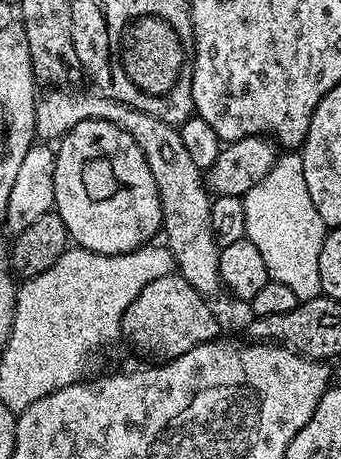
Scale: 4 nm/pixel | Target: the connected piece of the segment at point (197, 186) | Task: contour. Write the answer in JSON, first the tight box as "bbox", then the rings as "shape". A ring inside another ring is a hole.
{"bbox":[36,88,222,296],"shape":[[[52,88],[49,89],[52,90],[49,94],[39,95],[36,103],[37,139],[59,140],[86,120],[106,120],[122,128],[122,132],[126,132],[132,137],[134,144],[142,148],[142,156],[146,156],[146,164],[150,164],[150,176],[154,176],[162,204],[162,238],[176,262],[176,270],[200,294],[211,296],[221,293],[222,283],[218,272],[220,247],[216,245],[210,228],[212,198],[205,177],[194,160],[190,160],[182,144],[179,129],[146,112],[130,108],[113,98],[106,98],[99,92],[87,94],[84,90],[64,89],[68,88]]]}

